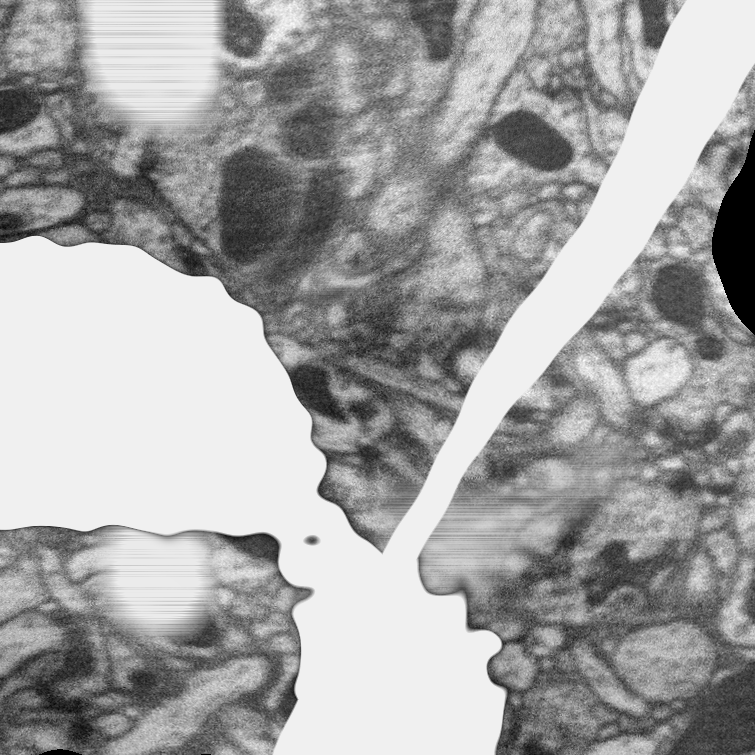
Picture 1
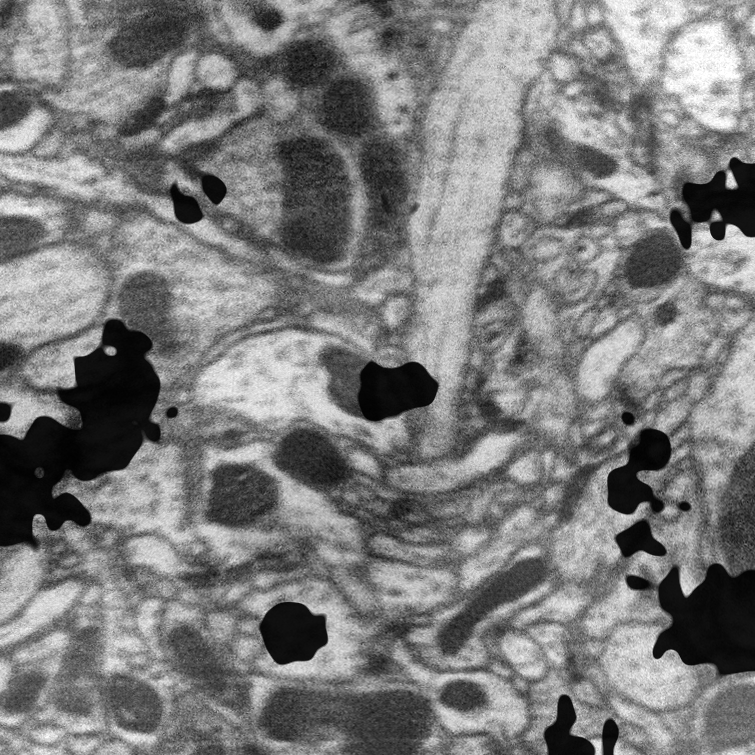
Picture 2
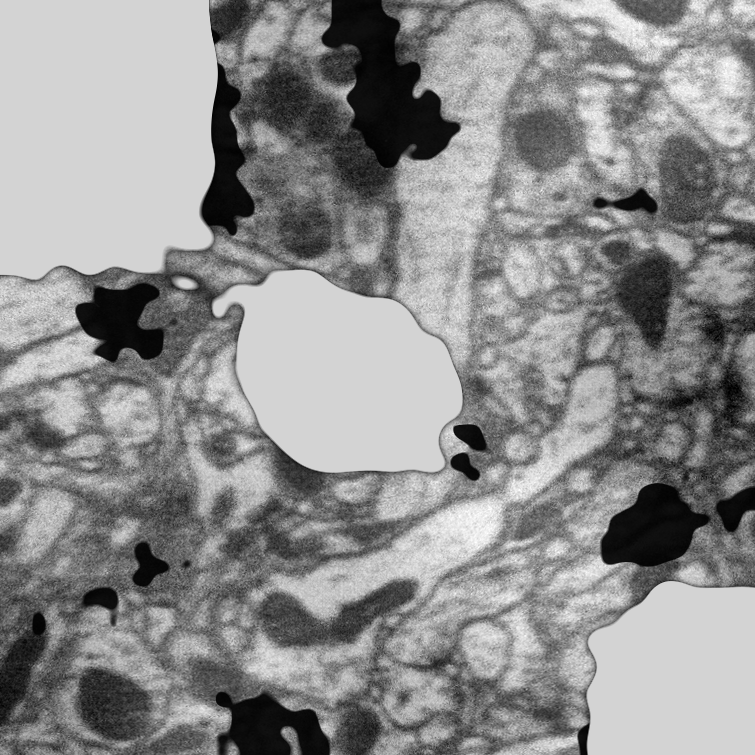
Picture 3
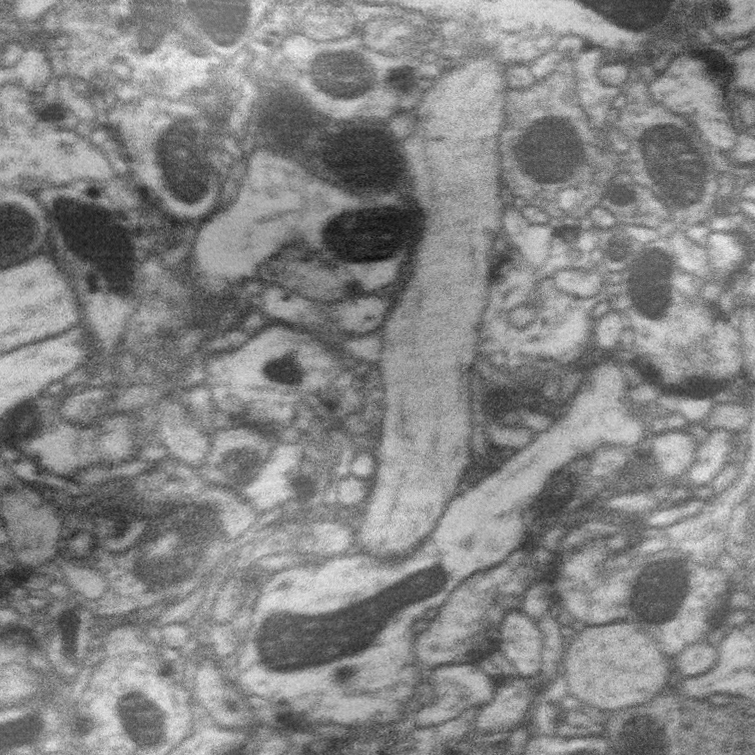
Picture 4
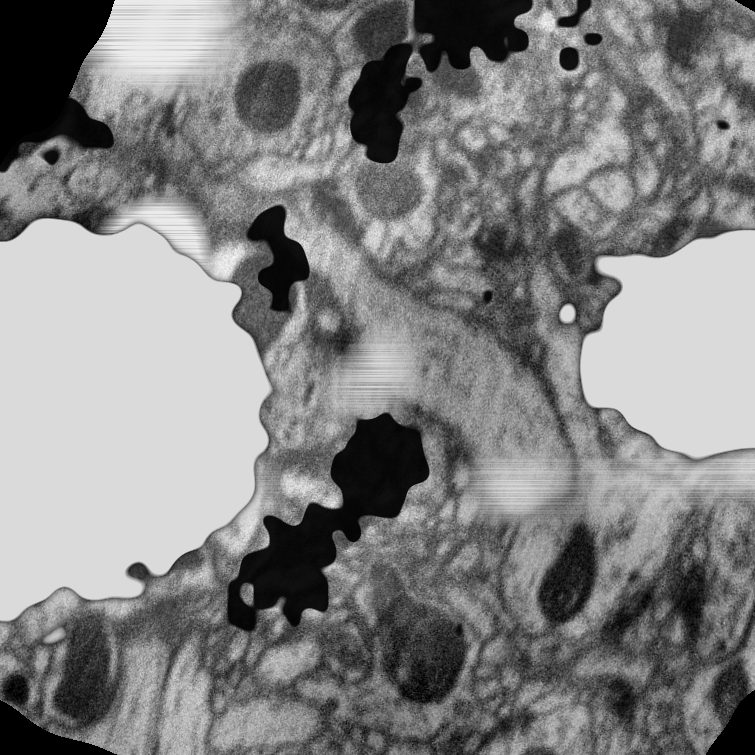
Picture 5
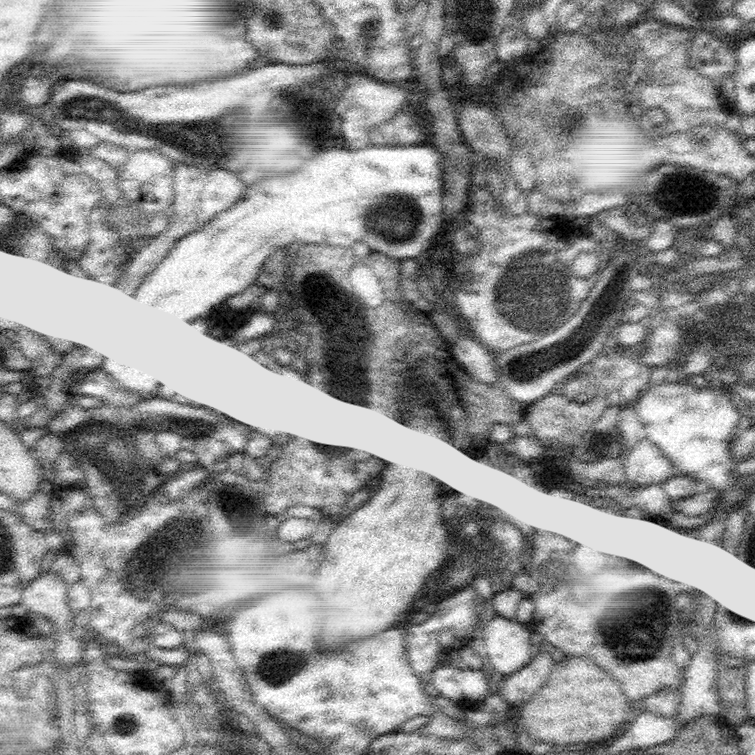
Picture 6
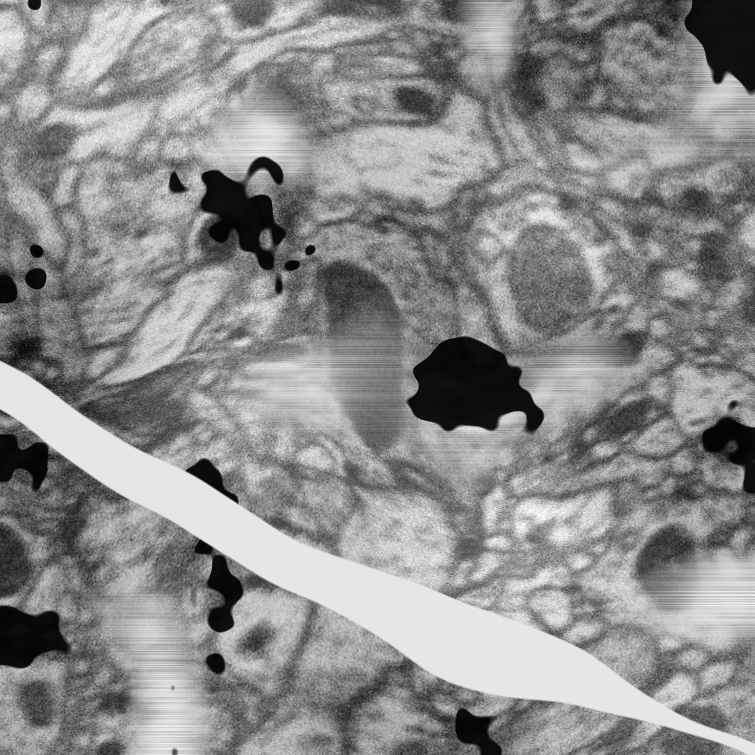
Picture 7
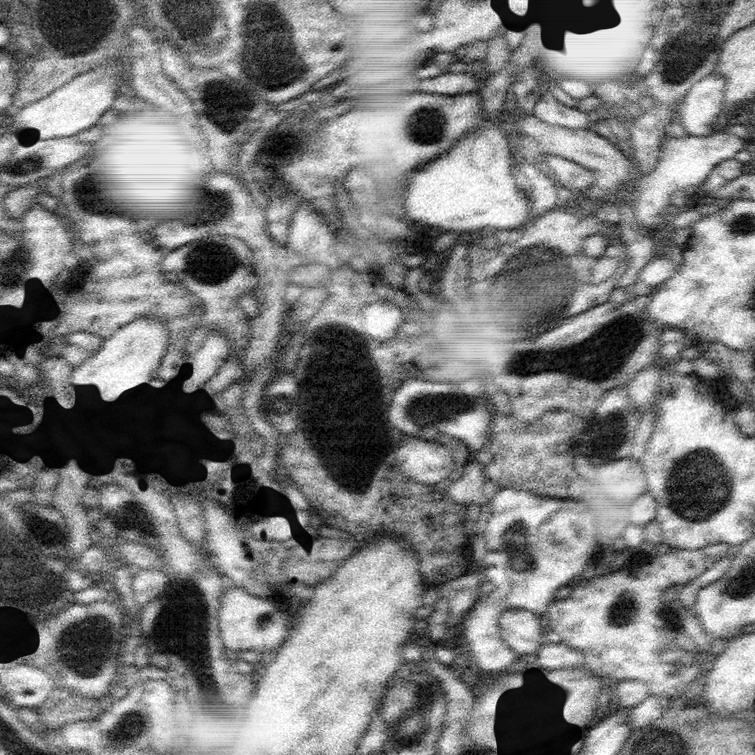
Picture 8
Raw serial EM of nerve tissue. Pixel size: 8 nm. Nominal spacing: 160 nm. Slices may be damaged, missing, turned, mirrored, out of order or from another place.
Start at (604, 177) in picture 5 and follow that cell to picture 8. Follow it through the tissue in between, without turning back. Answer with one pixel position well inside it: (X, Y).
(624, 481)

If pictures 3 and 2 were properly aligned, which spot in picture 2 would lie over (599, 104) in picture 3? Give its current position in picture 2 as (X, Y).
(600, 98)

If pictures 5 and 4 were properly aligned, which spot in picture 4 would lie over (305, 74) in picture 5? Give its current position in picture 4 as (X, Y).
(589, 174)

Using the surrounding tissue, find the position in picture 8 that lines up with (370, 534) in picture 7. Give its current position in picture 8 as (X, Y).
(349, 567)

